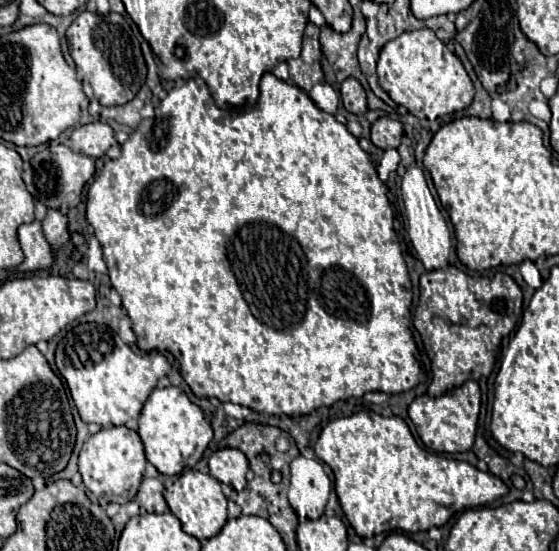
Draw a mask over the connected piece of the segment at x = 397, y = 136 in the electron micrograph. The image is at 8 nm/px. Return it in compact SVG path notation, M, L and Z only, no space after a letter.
M379 118L371 126L371 142L377 148L397 148L403 138L403 124L393 118Z

